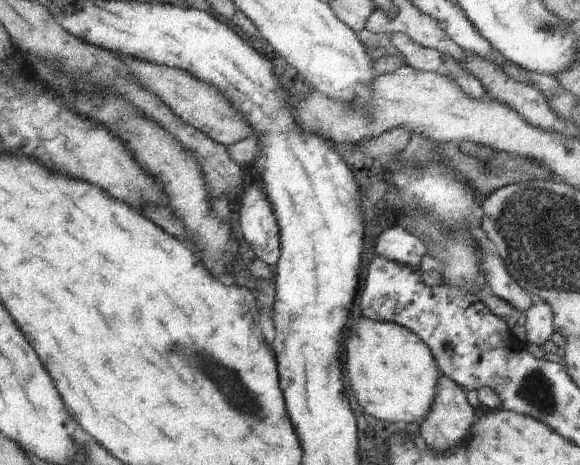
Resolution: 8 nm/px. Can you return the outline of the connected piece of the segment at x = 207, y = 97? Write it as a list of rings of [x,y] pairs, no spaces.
[[[118,55],[124,65],[130,67],[132,75],[150,91],[154,91],[176,115],[180,115],[188,125],[196,127],[198,131],[206,133],[208,137],[212,137],[216,143],[222,143],[226,147],[250,139],[256,133],[252,131],[252,125],[246,121],[246,117],[242,117],[232,105],[230,101],[218,93],[216,87],[196,79],[192,73],[184,71],[184,69],[174,69],[174,67],[166,67],[166,65],[158,65],[158,63],[150,63],[150,61],[142,61],[136,57],[128,57],[128,55]]]

